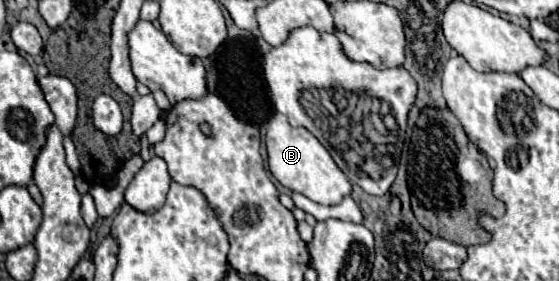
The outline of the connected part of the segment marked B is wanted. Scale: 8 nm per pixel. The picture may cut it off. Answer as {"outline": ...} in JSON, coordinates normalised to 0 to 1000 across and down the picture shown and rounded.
{"outline":[[[490,402],[479,431],[476,459],[476,537],[479,537],[479,601],[483,616],[519,680],[533,680],[551,708],[576,730],[601,730],[612,701],[626,694],[626,644],[594,573],[590,544],[576,523],[576,509],[540,452],[519,452],[515,423],[504,402]]]}

